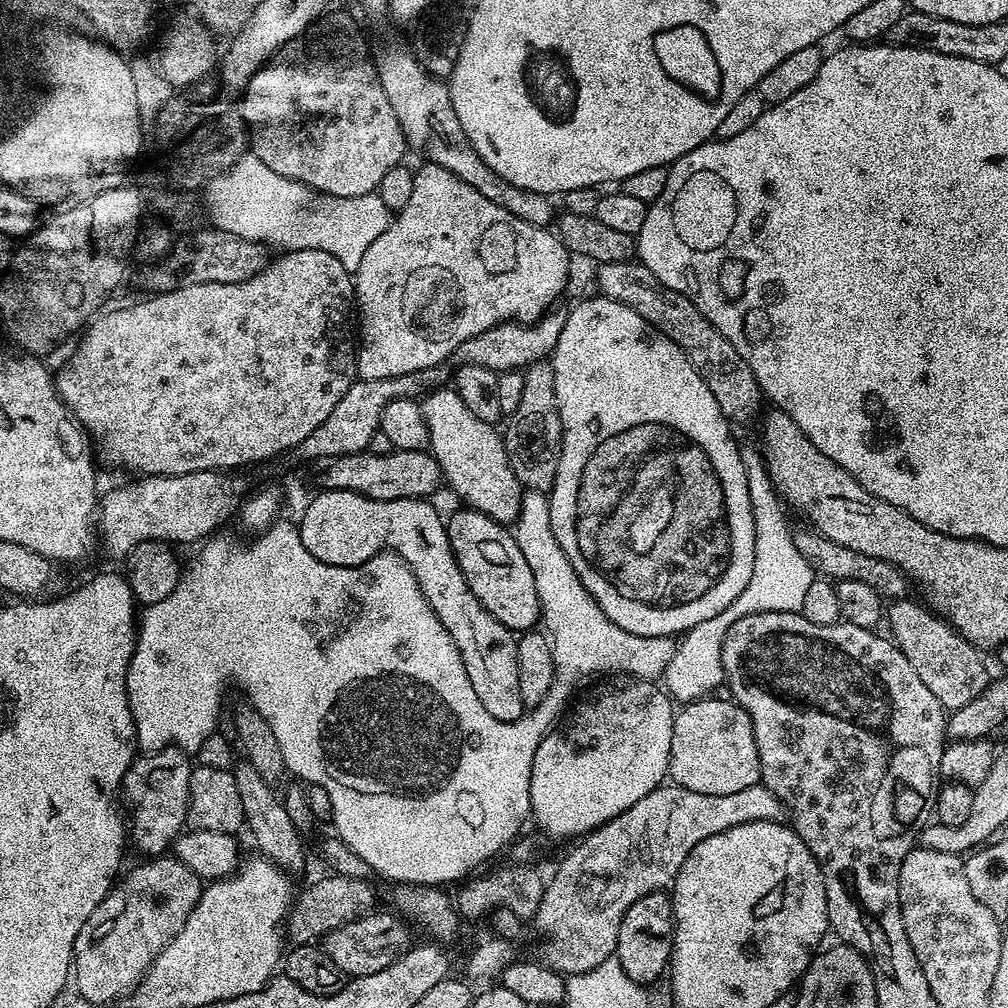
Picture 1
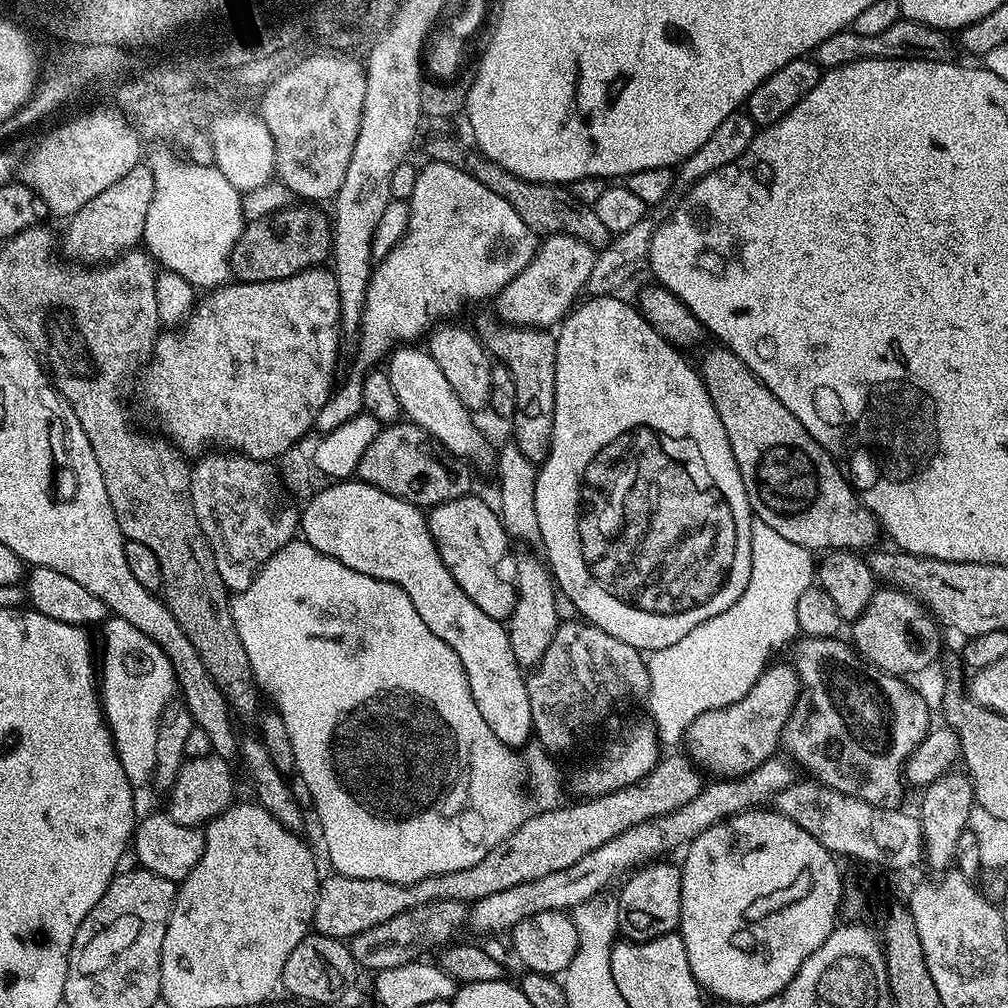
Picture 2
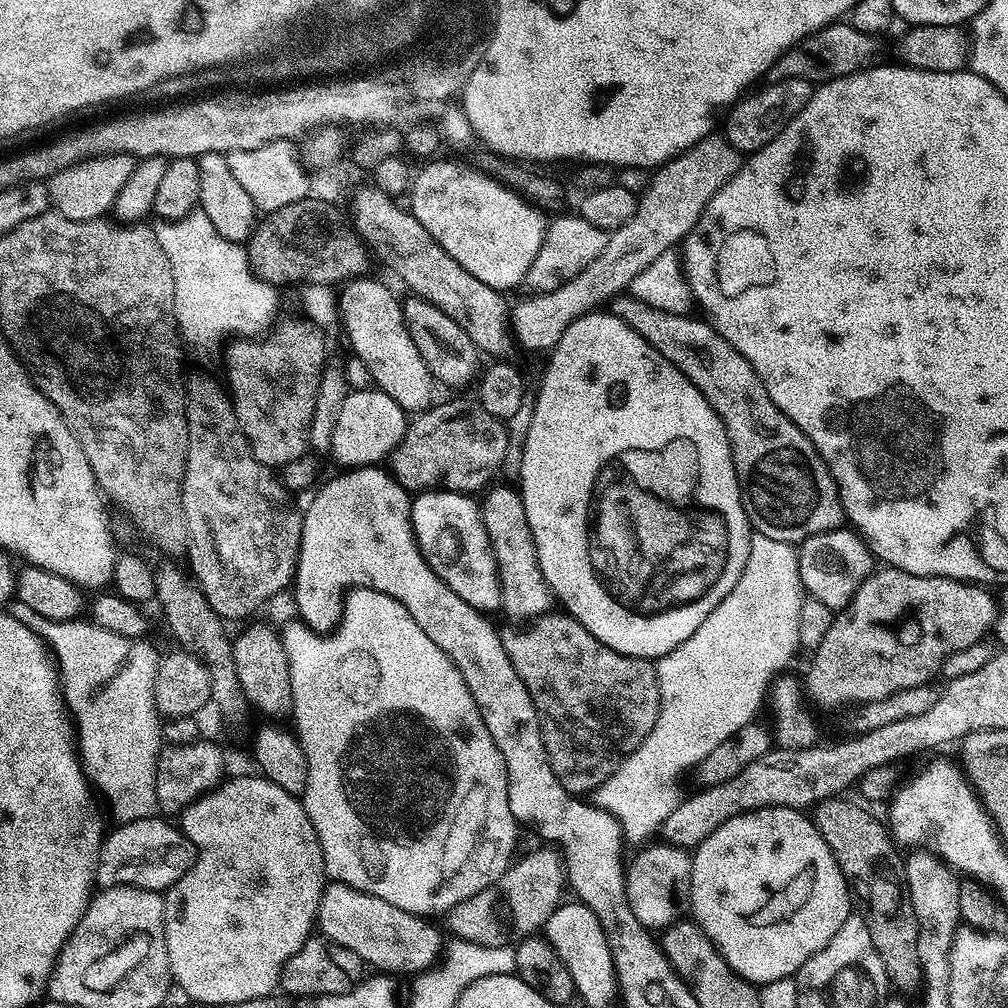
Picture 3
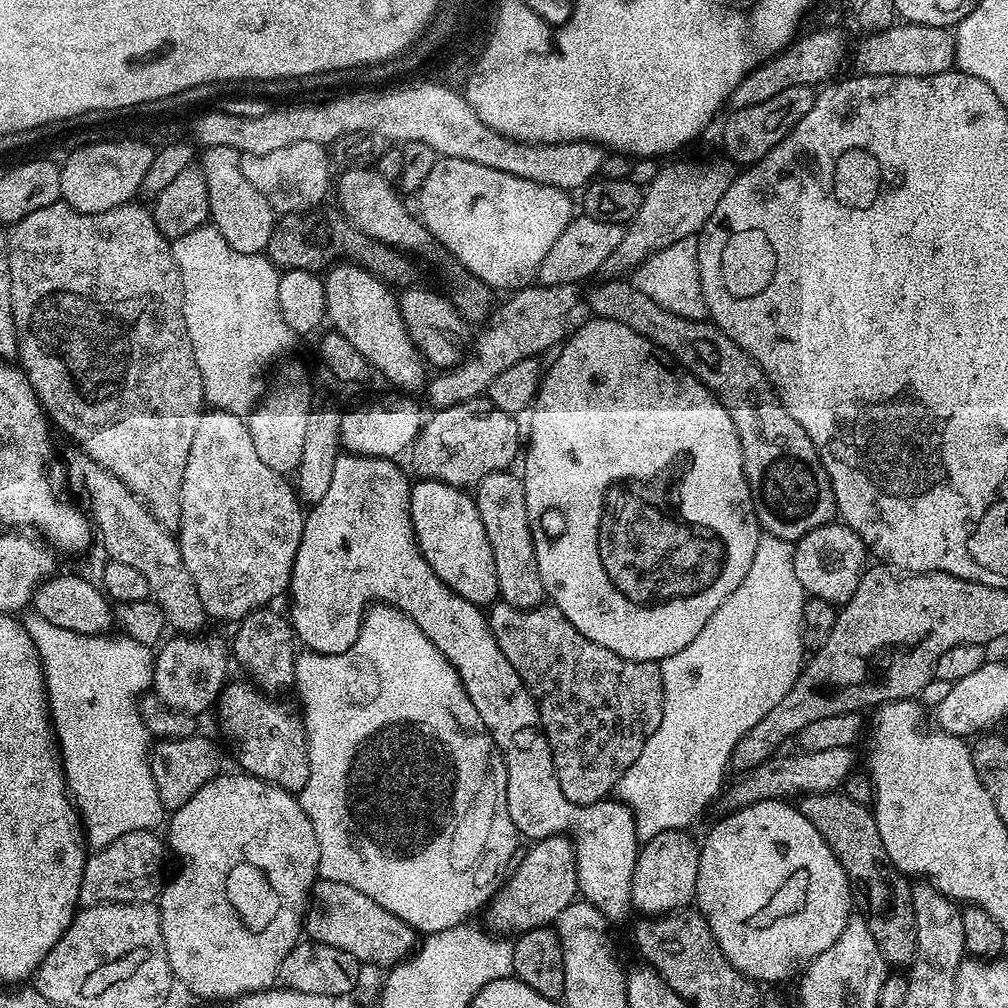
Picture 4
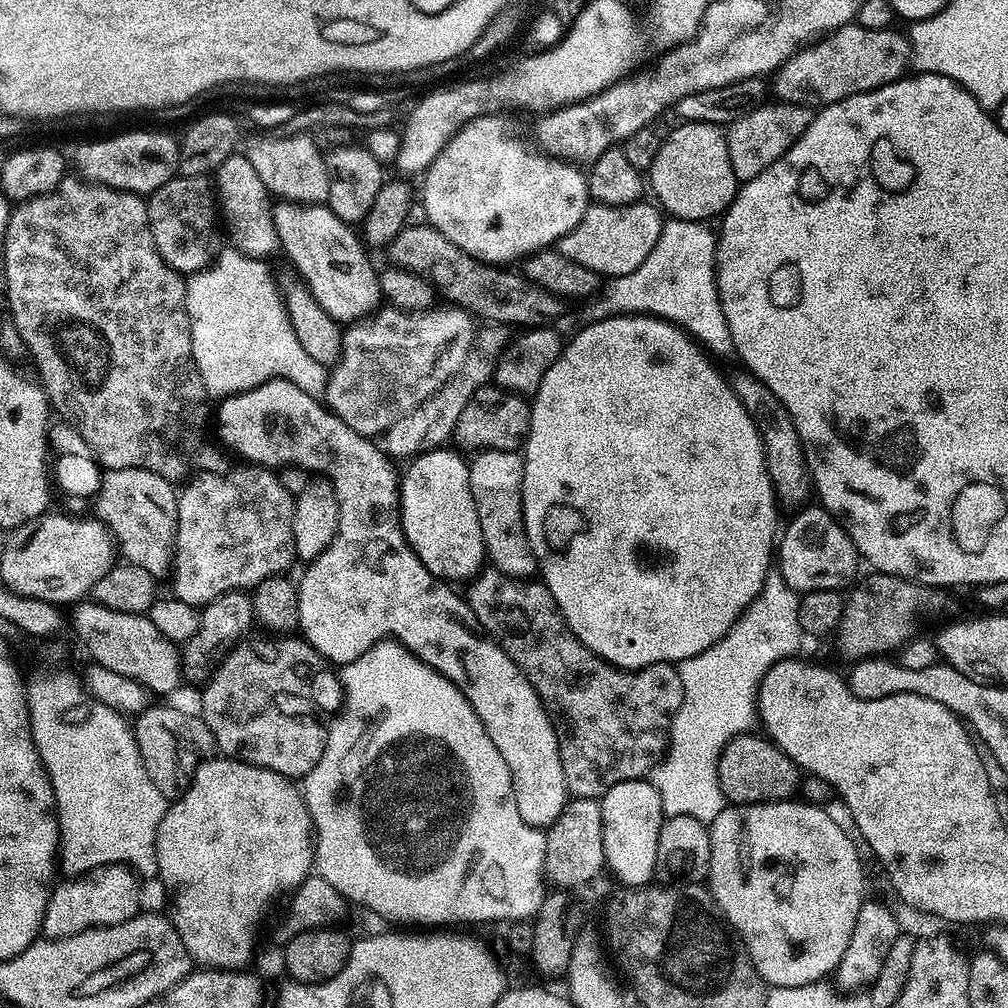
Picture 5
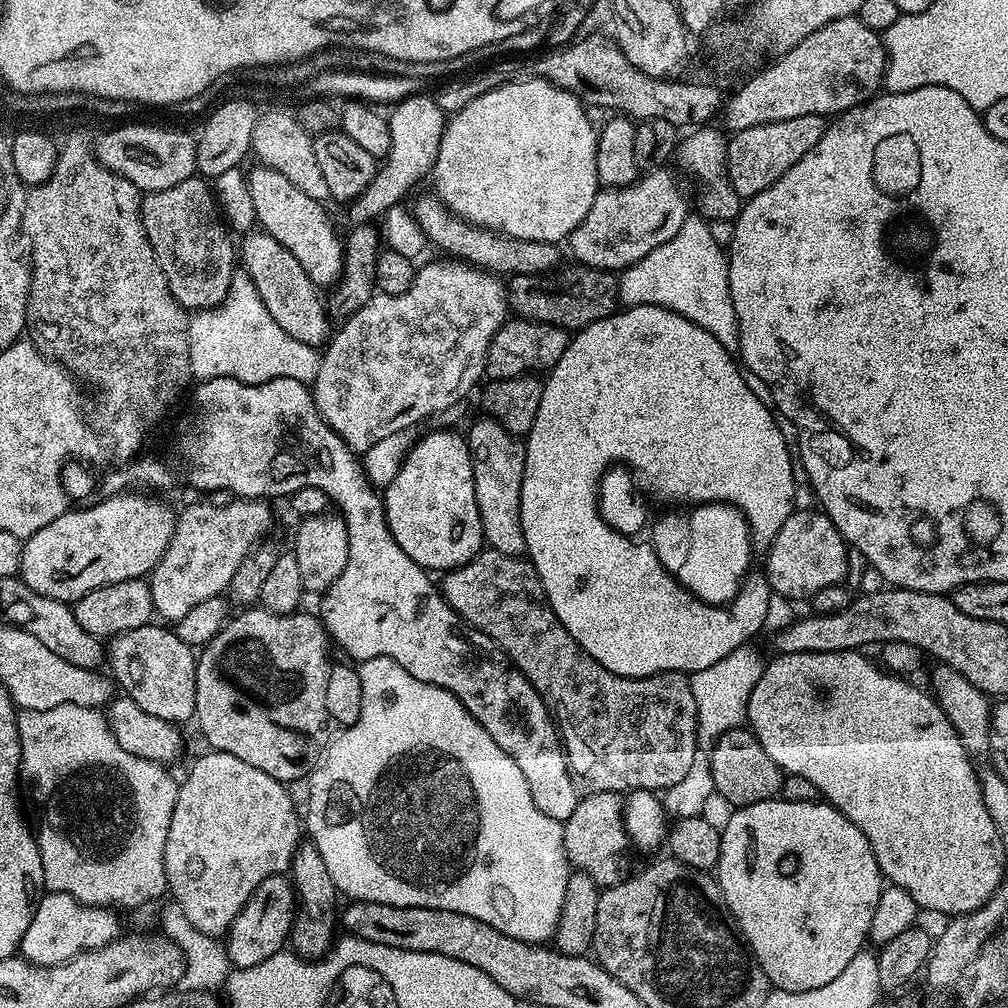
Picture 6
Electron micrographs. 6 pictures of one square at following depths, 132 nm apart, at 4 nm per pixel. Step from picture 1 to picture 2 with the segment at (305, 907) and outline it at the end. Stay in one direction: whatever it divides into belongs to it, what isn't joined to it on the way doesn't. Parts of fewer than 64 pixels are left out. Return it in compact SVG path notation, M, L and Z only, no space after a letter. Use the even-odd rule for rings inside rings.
M687 755L667 756L657 760L641 780L630 786L622 786L602 796L581 799L581 804L572 804L569 808L553 806L548 811L529 815L522 826L498 842L498 846L494 846L482 862L466 870L431 876L413 884L325 875L320 881L320 893L312 919L315 931L322 936L347 941L362 931L389 922L396 914L414 910L424 903L452 899L469 905L474 900L498 894L498 890L510 890L510 886L534 882L534 878L546 878L546 874L554 874L554 870L566 870L566 866L574 866L578 858L586 858L586 854L598 850L598 846L610 842L610 838L618 838L618 834L630 830L630 826L670 814L678 810L678 806L686 806L690 798L698 798L702 787L701 769Z

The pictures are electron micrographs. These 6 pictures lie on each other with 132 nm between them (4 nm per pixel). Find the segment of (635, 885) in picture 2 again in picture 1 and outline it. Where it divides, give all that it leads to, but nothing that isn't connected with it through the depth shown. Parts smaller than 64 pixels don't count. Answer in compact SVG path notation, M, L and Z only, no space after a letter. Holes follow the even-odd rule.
M667 891L646 894L638 898L638 902L630 906L630 910L626 910L622 926L618 926L614 958L635 984L649 986L648 984L654 983L663 972L665 975L672 958L673 927L672 897Z

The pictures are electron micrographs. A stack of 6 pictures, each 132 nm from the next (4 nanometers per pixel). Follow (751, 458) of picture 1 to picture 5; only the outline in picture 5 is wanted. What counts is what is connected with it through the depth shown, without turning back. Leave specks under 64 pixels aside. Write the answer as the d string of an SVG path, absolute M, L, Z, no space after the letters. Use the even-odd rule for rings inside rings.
M769 571L764 579L764 588L752 599L751 604L732 625L732 629L716 644L679 661L684 697L671 718L666 733L666 751L650 772L652 784L662 798L665 817L689 816L698 818L698 822L711 825L712 820L718 818L718 814L726 807L722 786L718 782L720 755L735 736L745 735L751 729L748 727L757 723L756 692L762 678L780 660L789 659L793 654L799 653L796 652L800 648L800 640L802 641L798 622L799 605L800 596L784 581L779 571Z

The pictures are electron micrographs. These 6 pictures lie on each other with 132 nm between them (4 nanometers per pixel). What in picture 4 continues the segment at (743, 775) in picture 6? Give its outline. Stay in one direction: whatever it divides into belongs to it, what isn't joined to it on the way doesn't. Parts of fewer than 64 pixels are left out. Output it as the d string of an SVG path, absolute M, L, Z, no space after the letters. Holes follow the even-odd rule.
M843 791L810 792L798 800L800 812L826 837L832 853L838 858L852 891L855 911L868 922L874 942L889 965L911 961L916 949L916 919L912 905L913 885L899 872L882 846L876 818L871 807L851 801Z

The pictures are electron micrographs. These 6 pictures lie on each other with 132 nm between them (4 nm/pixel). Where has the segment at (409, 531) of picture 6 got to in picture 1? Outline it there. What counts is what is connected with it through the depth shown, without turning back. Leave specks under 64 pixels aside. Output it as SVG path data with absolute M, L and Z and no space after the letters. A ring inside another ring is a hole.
M465 507L464 512L456 512L446 520L448 541L452 547L454 558L478 602L498 622L502 622L513 633L523 634L535 629L541 623L540 599L534 586L534 574L530 570L530 562L522 558L522 550L518 550L515 535L505 525L494 522L486 514L475 512Z

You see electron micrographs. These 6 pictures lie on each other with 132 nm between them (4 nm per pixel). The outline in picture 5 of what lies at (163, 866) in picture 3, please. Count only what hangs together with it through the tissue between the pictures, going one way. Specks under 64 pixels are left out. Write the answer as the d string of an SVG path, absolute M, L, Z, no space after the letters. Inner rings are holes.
M107 864L57 883L52 890L44 915L43 935L50 940L61 940L84 932L88 928L105 928L126 922L141 911L140 884L137 873L126 864Z

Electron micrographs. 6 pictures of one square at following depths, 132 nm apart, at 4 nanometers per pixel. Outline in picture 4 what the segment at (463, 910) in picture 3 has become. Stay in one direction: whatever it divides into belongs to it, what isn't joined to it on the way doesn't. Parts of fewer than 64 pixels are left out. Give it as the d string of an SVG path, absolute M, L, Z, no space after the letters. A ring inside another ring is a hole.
M555 834L535 841L524 858L517 861L517 868L508 884L495 893L490 906L496 911L500 925L514 928L516 932L545 927L557 921L559 915L577 899L576 845L564 836L567 835Z

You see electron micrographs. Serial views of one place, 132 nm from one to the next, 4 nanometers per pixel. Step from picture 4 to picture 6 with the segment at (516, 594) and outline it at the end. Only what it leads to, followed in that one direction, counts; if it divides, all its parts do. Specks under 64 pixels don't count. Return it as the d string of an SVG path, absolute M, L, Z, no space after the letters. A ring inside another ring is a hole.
M491 418L476 420L466 431L468 452L472 456L474 470L474 498L478 502L478 514L484 531L484 543L487 547L498 550L502 554L524 556L527 553L526 534L522 526L522 478L526 470L525 441L518 436L512 436L502 425Z

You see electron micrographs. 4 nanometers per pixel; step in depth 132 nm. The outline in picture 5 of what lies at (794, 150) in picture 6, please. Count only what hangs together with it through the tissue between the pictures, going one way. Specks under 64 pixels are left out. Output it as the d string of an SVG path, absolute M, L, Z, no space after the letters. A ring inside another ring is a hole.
M775 102L749 107L744 115L727 125L726 135L730 150L730 166L734 166L737 181L754 178L782 156L789 146L806 130L813 117L807 107L796 102Z

